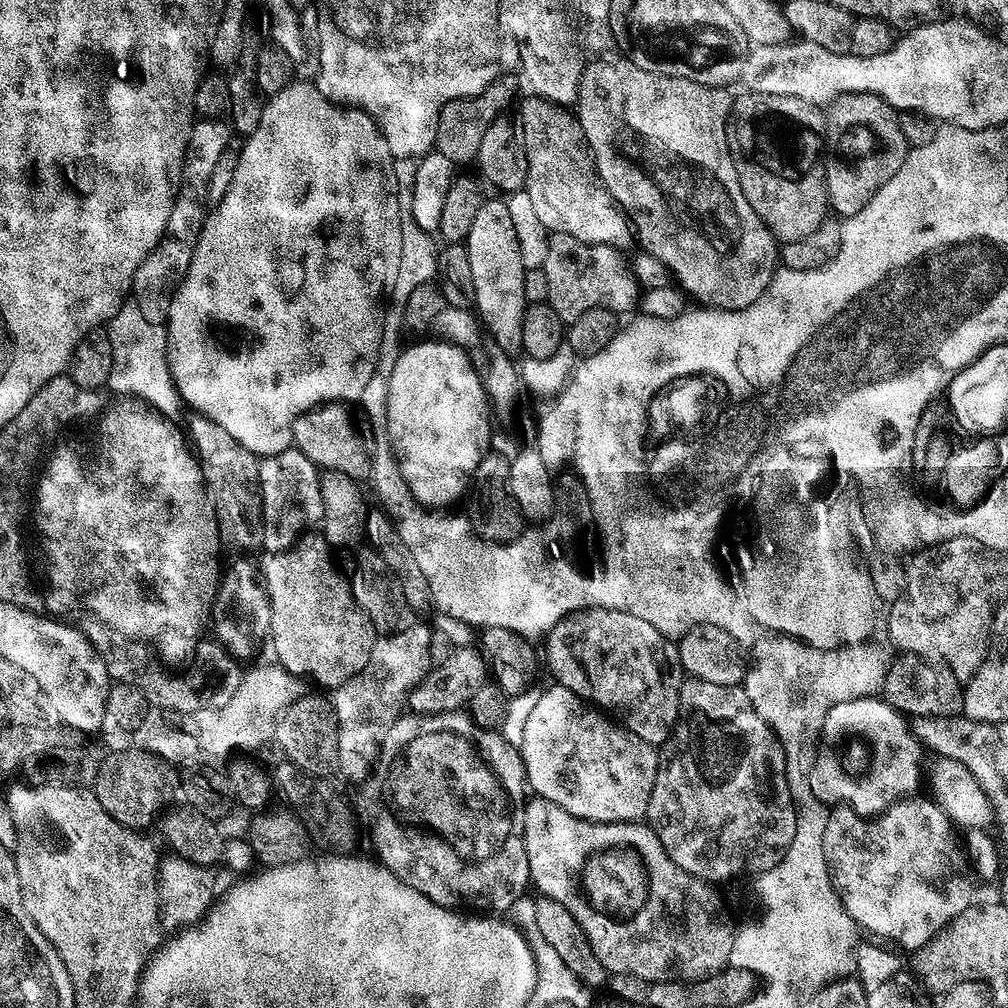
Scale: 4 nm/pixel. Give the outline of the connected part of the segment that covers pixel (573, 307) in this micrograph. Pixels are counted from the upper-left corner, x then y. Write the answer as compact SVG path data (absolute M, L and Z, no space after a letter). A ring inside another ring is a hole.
M554 232L548 238L548 253L543 269L548 287L547 303L565 323L582 318L591 308L609 308L623 314L637 307L642 287L633 272L633 265L624 261L625 253L606 244L587 244L570 234Z

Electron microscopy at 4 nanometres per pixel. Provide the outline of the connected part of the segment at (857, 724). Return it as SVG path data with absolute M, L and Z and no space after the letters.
M882 698L841 702L830 710L830 714L826 714L824 728L820 732L820 747L816 749L812 785L823 804L847 806L859 816L875 818L897 800L915 793L912 791L916 782L922 778L920 752L922 746L912 735L909 721Z

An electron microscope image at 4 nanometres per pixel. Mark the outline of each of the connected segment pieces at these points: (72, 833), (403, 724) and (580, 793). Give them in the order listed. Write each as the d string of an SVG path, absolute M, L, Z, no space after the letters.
M47 782L41 788L31 788L28 784L12 784L6 793L10 806L10 818L14 822L16 844L14 855L18 866L18 882L20 897L24 903L25 917L31 927L41 932L52 943L54 951L60 955L68 976L72 979L72 996L76 1000L128 1000L135 1001L136 989L140 986L140 977L144 965L162 943L160 927L160 885L158 883L158 855L156 848L137 829L122 826L106 810L102 810L102 802L98 802L95 791L84 786L65 786L55 782Z
M464 710L438 712L434 715L406 712L401 714L387 731L386 738L383 739L383 746L380 747L377 765L373 769L372 775L361 785L362 792L358 800L358 808L368 820L372 842L377 852L375 855L378 857L379 863L383 864L385 868L389 868L402 883L409 884L414 890L418 890L424 896L429 896L435 904L441 904L444 908L484 910L487 909L484 908L487 904L507 906L525 895L526 888L524 887L529 887L530 877L524 840L516 840L516 828L512 828L512 816L508 816L508 808L504 808L504 796L500 796L500 788L496 788L496 783L500 780L492 780L492 776L497 773L492 766L492 740L505 739L505 735L497 729L477 726L472 721L471 715Z
M553 683L551 687L533 702L524 720L524 729L520 732L518 751L524 759L527 787L532 787L531 791L535 795L554 802L554 806L562 806L562 810L583 820L593 820L599 824L613 824L619 820L643 821L648 814L656 771L662 763L661 757L656 757L657 749L642 742L638 734L613 722L603 711L585 702L578 694L558 683Z

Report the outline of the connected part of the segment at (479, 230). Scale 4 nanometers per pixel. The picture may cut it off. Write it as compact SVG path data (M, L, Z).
M485 199L481 203L478 214L474 214L474 226L470 226L466 247L470 258L470 274L474 274L474 308L479 323L486 329L490 339L498 342L506 355L519 357L524 351L522 318L526 307L526 269L518 250L518 234L514 234L514 222L510 219L510 210L503 199Z

